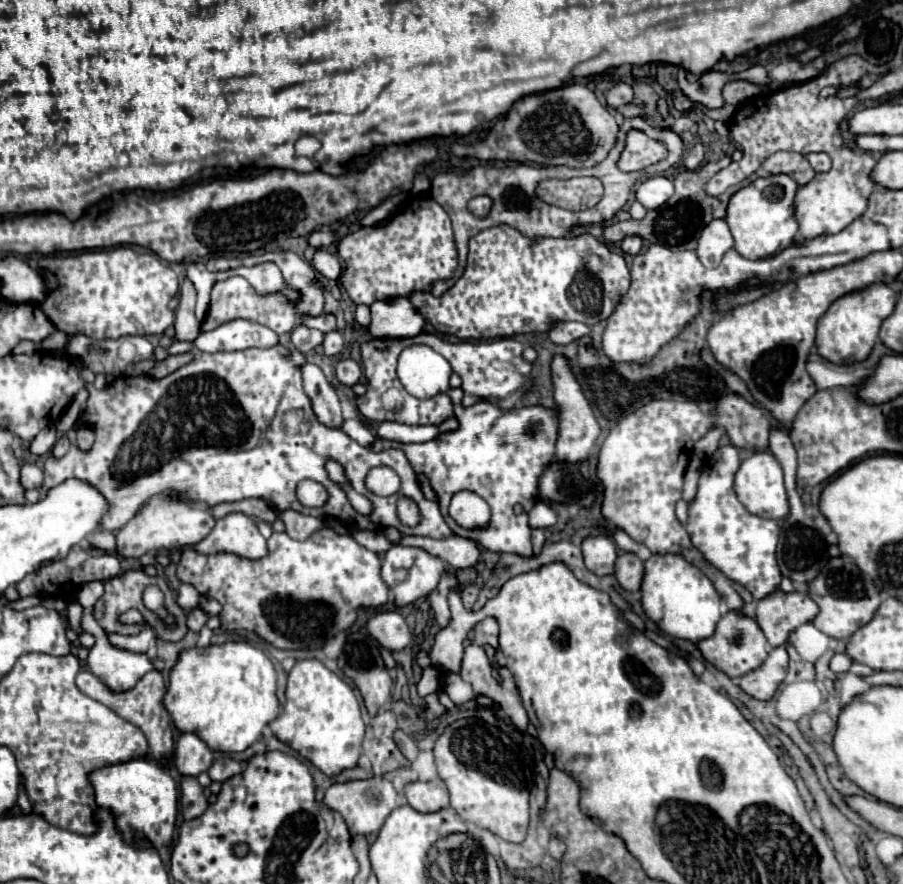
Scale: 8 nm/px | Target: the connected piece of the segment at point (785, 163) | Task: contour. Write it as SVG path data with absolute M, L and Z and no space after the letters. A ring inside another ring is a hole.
M778 151L774 155L770 155L758 169L756 177L768 177L768 175L776 175L776 173L786 173L790 175L798 185L806 185L816 171L812 169L812 165L808 163L808 159L800 153L788 153L788 151Z

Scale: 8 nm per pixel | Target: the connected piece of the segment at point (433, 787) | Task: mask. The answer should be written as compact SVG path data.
M440 779L412 781L404 787L404 795L408 799L408 805L422 813L448 807L448 789L444 789L444 783Z

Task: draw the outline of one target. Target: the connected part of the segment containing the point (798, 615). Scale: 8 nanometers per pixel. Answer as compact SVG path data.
M799 589L790 593L776 591L772 593L772 597L758 601L756 621L764 631L768 643L772 647L778 647L788 643L788 637L794 629L814 621L818 611L818 605L808 594L803 591L800 594Z

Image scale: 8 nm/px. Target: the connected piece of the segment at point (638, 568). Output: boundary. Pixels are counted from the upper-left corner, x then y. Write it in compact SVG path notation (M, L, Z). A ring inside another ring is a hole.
M620 553L616 559L616 579L626 591L640 591L644 579L644 561L634 553Z

